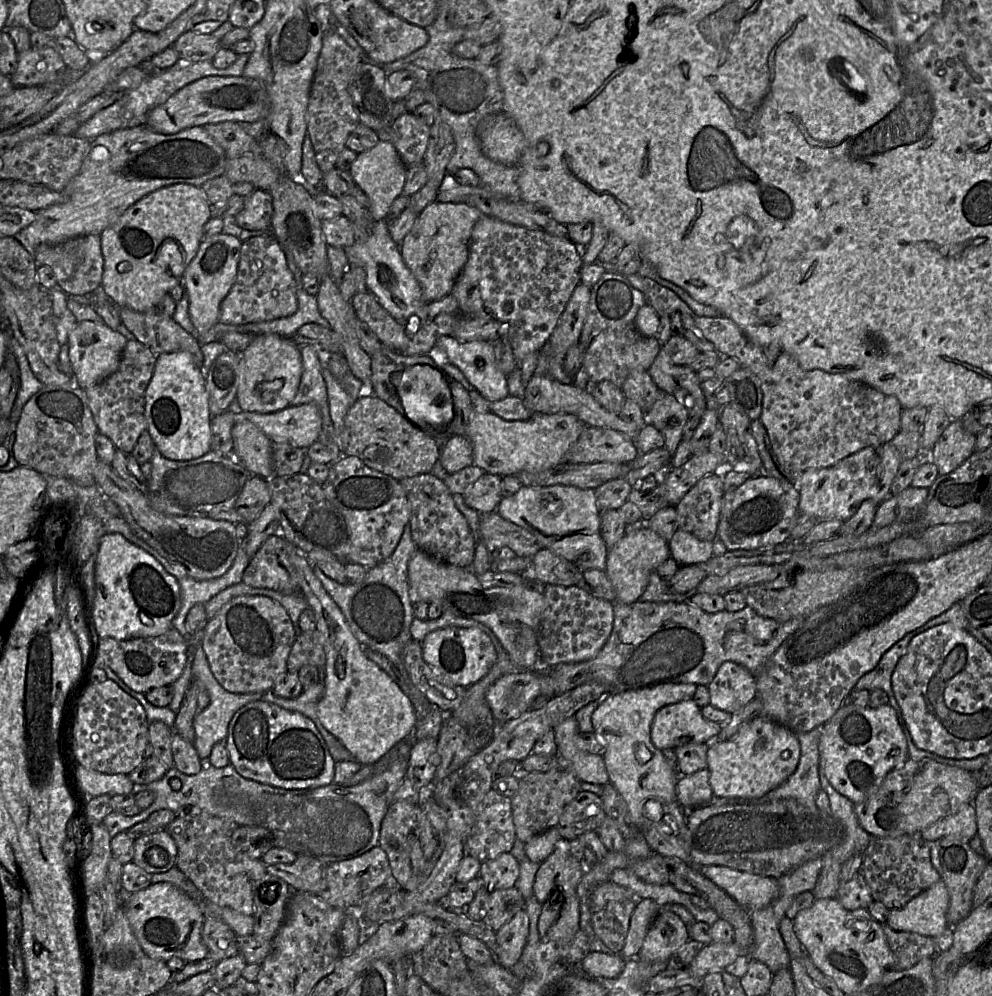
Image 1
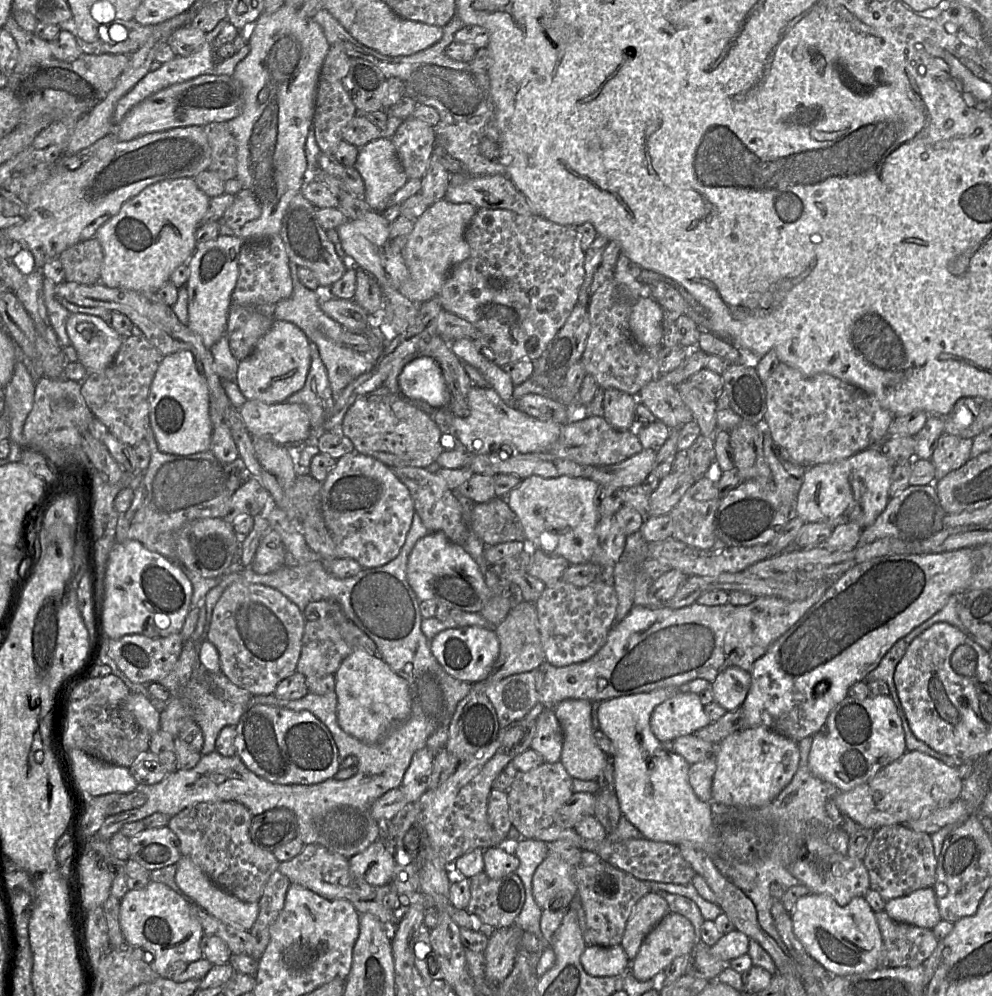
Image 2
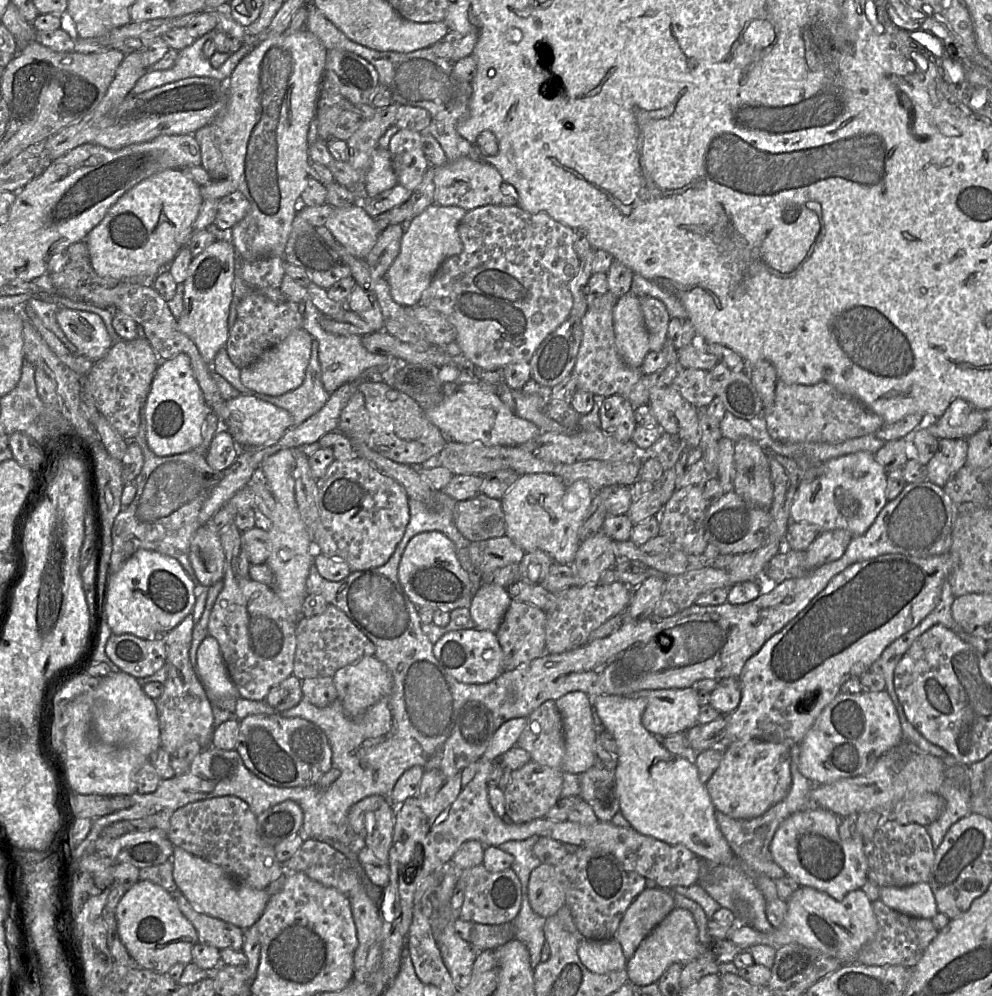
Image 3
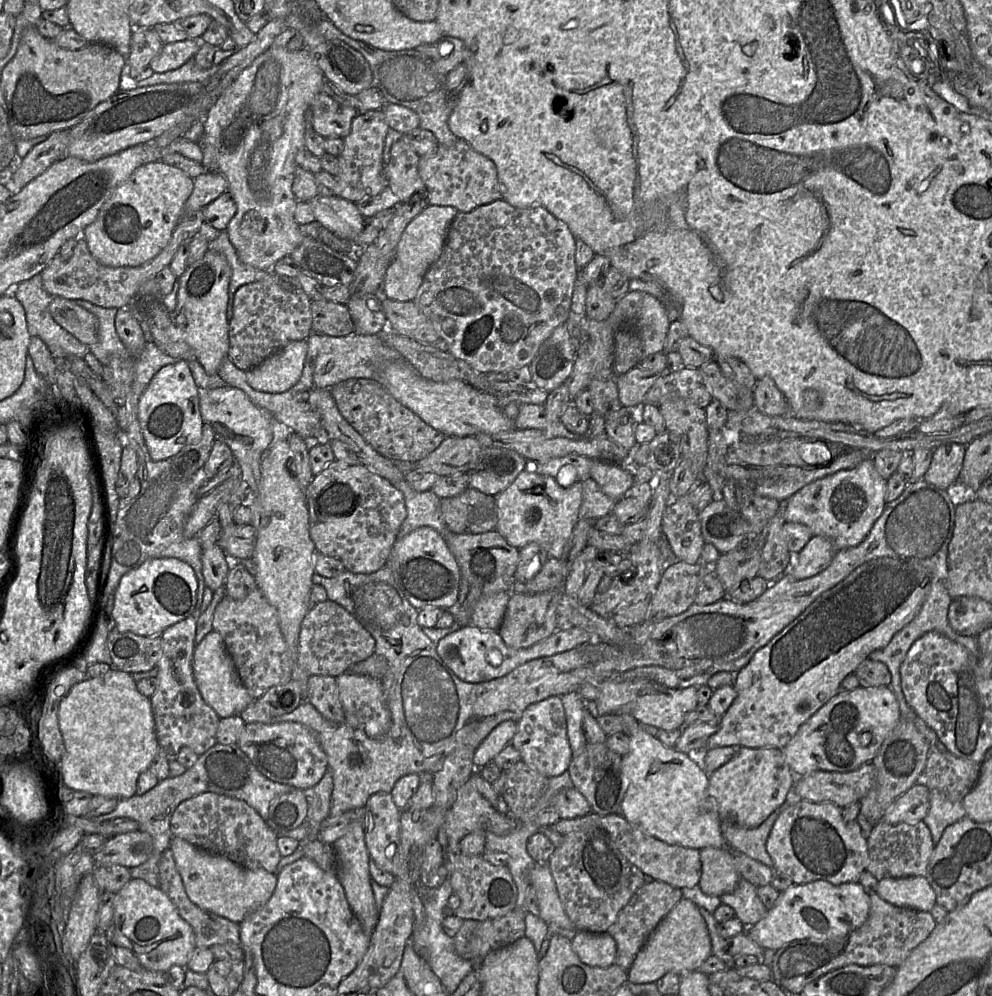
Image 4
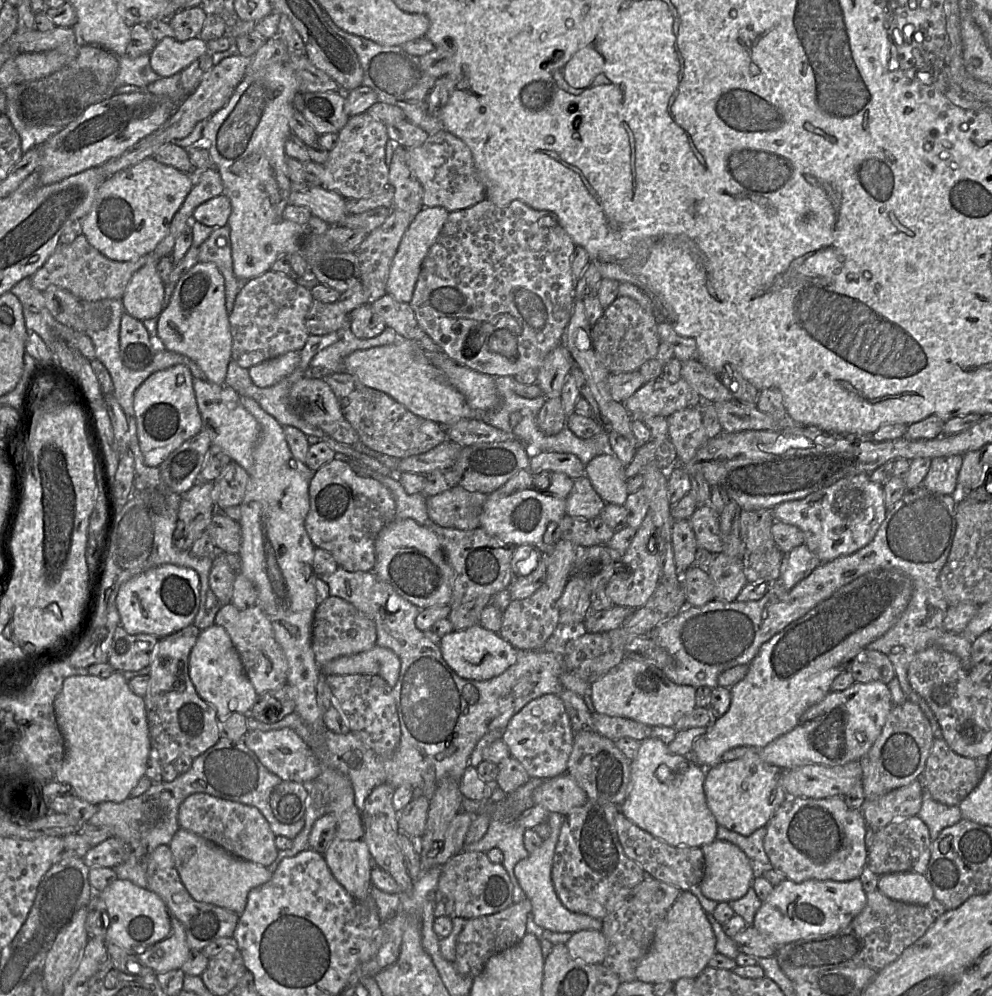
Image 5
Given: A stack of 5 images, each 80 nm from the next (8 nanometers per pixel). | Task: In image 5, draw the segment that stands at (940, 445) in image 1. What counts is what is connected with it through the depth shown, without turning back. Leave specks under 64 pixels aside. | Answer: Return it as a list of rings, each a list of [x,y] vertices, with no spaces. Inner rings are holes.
[[[963,455],[932,458],[930,468],[922,485],[930,491],[952,495],[957,489],[958,474],[962,462]]]

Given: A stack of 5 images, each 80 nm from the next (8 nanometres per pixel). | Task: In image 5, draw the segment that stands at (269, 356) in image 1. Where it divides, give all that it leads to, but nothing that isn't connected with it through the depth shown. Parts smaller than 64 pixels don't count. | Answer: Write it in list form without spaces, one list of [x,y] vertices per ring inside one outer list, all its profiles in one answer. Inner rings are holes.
[[[287,352],[252,366],[249,368],[249,375],[256,386],[270,387],[290,375],[298,366],[299,360],[300,352]]]

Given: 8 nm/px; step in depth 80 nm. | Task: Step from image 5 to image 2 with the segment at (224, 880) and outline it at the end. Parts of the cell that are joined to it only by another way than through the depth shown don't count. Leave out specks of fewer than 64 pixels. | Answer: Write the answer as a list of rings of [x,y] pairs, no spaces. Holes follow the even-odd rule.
[[[182,856],[176,863],[175,881],[179,888],[188,896],[188,899],[193,903],[199,905],[210,915],[217,919],[235,927],[237,929],[243,929],[249,931],[254,925],[258,913],[258,902],[245,902],[231,893],[213,883],[208,876],[202,871],[202,869],[192,862],[188,857]]]

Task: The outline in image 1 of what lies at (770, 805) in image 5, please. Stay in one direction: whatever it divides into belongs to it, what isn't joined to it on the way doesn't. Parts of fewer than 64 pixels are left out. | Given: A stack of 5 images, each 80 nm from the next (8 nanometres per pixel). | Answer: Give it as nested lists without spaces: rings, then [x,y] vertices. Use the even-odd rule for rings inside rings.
[[[757,716],[724,741],[713,740],[707,751],[709,783],[714,796],[758,799],[785,782],[800,759],[797,734],[788,728]]]

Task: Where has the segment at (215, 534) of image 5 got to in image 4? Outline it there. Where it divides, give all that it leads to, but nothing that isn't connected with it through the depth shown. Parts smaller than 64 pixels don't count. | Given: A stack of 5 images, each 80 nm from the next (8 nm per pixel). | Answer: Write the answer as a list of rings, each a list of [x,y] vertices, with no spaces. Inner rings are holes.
[[[235,523],[222,529],[217,544],[233,560],[250,559],[256,544],[256,529],[251,524]]]

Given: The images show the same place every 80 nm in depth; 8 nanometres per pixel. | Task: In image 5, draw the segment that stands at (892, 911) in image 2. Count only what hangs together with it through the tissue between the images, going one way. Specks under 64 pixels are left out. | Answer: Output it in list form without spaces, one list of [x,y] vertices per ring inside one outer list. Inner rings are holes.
[[[916,872],[881,875],[877,889],[892,900],[922,906],[934,898],[933,889],[925,875]]]

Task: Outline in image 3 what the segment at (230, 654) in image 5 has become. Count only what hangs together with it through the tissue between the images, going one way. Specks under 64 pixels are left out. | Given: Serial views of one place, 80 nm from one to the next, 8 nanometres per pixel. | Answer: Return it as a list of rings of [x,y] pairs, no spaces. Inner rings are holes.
[[[207,635],[197,653],[197,675],[206,692],[217,697],[239,699],[239,691],[229,676],[218,641]]]

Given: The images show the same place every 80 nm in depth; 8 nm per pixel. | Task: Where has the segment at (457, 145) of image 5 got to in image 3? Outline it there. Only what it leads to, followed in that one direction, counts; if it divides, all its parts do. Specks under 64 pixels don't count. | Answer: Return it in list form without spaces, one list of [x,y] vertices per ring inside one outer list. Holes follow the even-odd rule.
[[[461,157],[434,167],[434,201],[441,206],[458,206],[467,212],[486,205],[515,206],[518,195],[491,164]]]

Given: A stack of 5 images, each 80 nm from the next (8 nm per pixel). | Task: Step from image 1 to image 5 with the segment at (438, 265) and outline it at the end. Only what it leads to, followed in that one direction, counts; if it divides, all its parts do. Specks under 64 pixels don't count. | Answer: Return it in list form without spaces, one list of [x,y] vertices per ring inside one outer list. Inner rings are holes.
[[[423,207],[411,220],[391,262],[386,284],[386,293],[390,294],[397,301],[406,303],[411,301],[422,262],[440,234],[449,213],[443,207]]]

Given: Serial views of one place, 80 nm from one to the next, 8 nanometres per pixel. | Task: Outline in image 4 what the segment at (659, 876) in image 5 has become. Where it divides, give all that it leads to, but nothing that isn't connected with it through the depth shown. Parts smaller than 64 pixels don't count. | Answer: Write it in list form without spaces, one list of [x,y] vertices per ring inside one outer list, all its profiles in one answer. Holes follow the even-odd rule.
[[[591,812],[590,814],[579,818],[559,819],[556,823],[547,827],[554,828],[563,836],[570,832],[585,830],[588,828],[602,828],[610,835],[611,839],[615,842],[622,855],[631,864],[638,867],[643,872],[643,874],[649,875],[654,880],[667,883],[675,888],[690,888],[699,884],[701,876],[700,850],[678,845],[670,845],[653,836],[647,835],[629,823],[629,821],[627,821],[626,818],[619,813],[600,816],[595,812]]]

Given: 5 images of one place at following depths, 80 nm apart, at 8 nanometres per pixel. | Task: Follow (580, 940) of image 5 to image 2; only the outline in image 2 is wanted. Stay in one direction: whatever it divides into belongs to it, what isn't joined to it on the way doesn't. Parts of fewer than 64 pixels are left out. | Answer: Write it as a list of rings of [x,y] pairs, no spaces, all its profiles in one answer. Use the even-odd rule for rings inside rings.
[[[621,944],[608,947],[586,945],[580,960],[585,972],[597,977],[623,975],[631,962]]]

